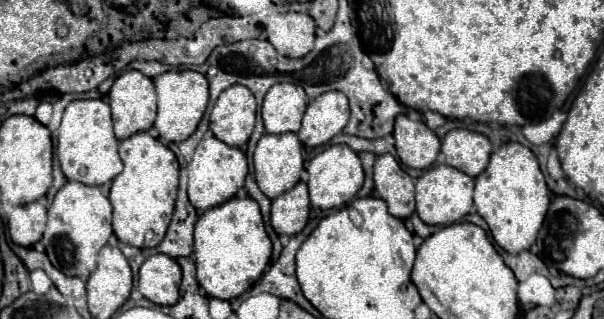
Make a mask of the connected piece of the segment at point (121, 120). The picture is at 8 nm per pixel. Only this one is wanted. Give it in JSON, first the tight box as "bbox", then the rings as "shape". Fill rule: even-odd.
{"bbox":[108,70,156,140],"shape":[[[128,70],[114,80],[108,94],[114,134],[126,140],[138,132],[148,132],[156,118],[156,92],[150,78],[138,70]]]}

